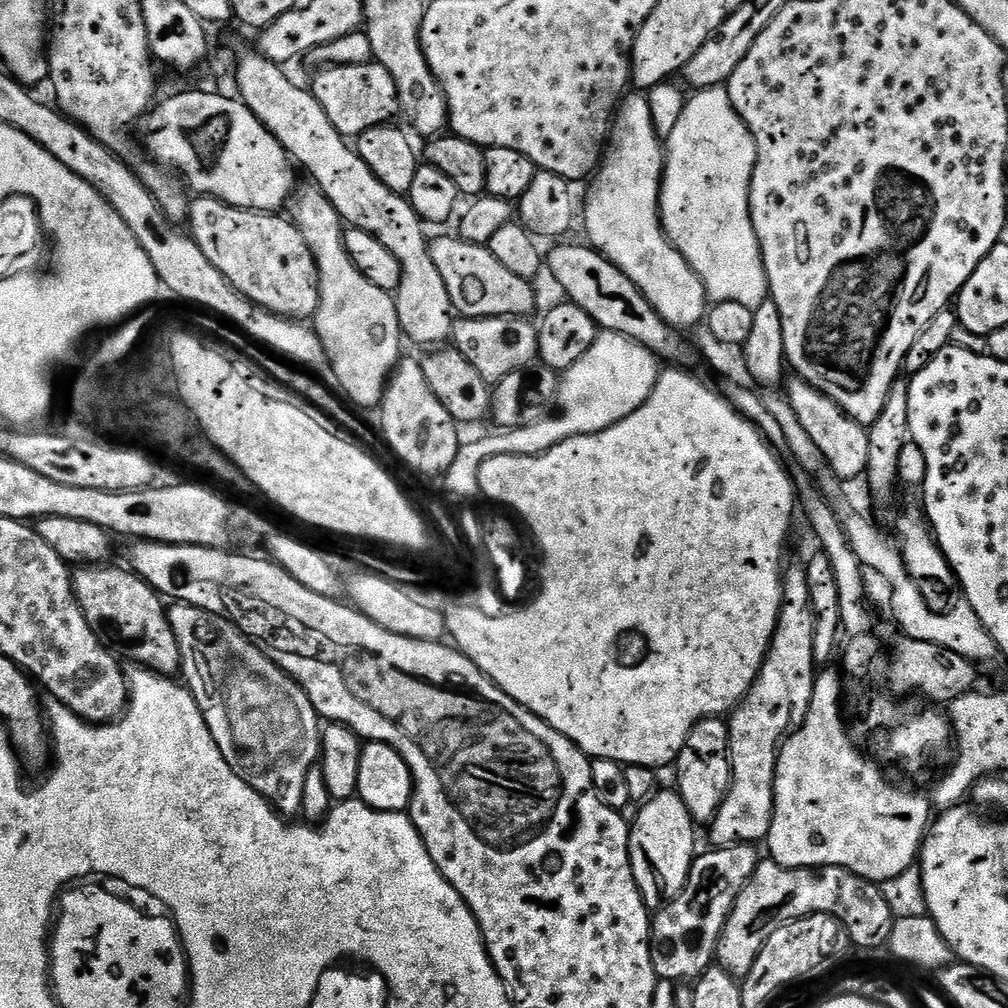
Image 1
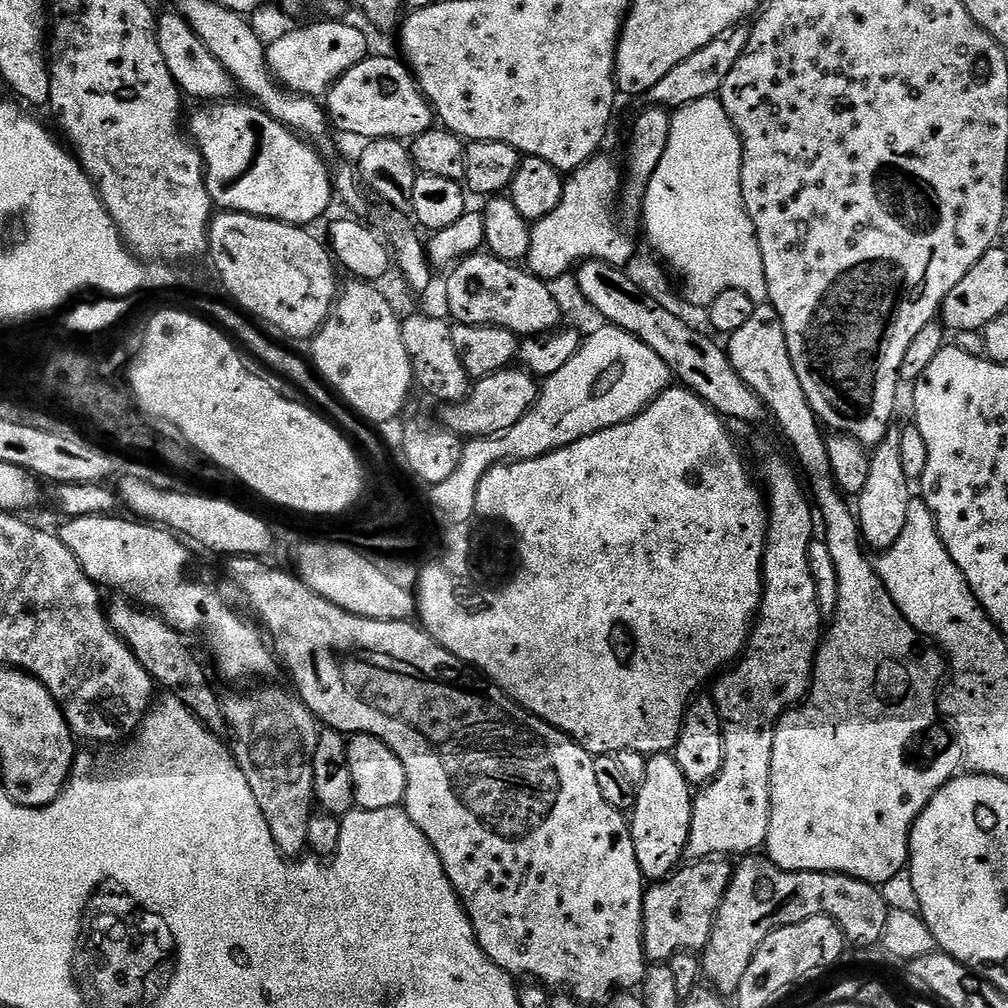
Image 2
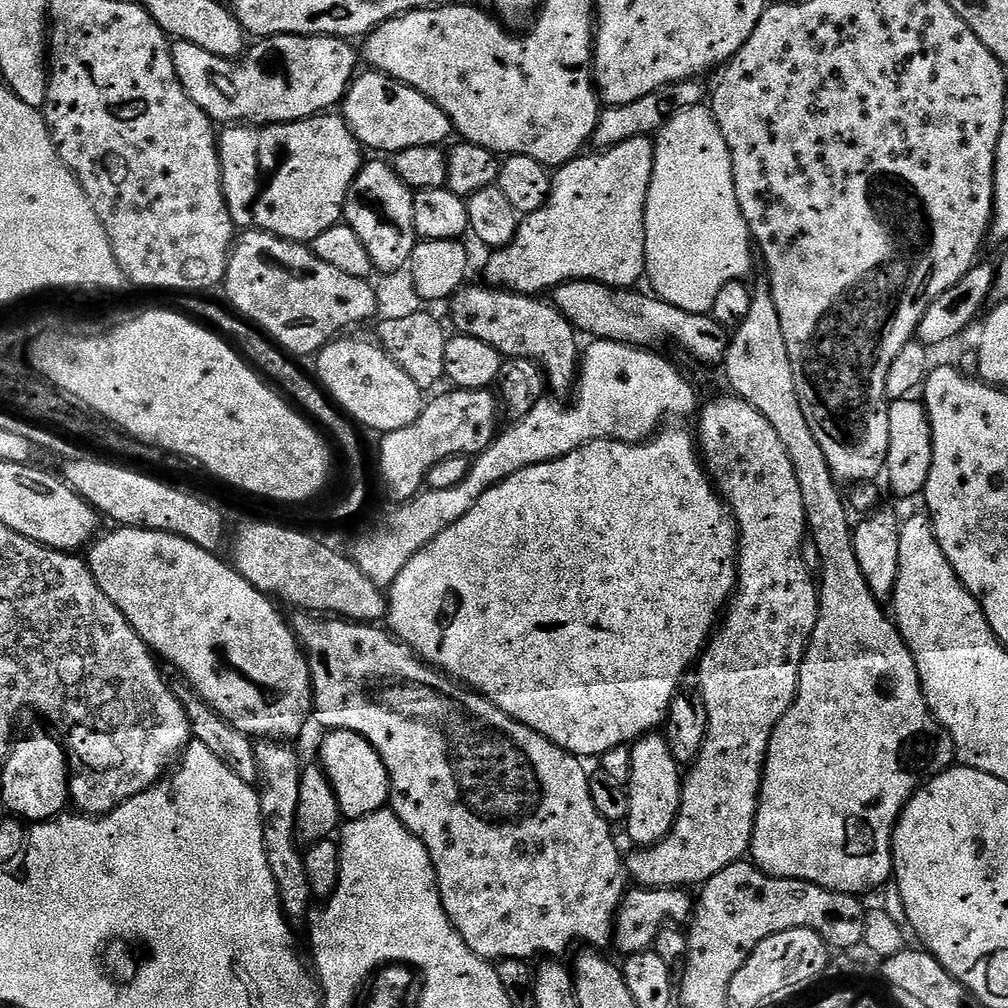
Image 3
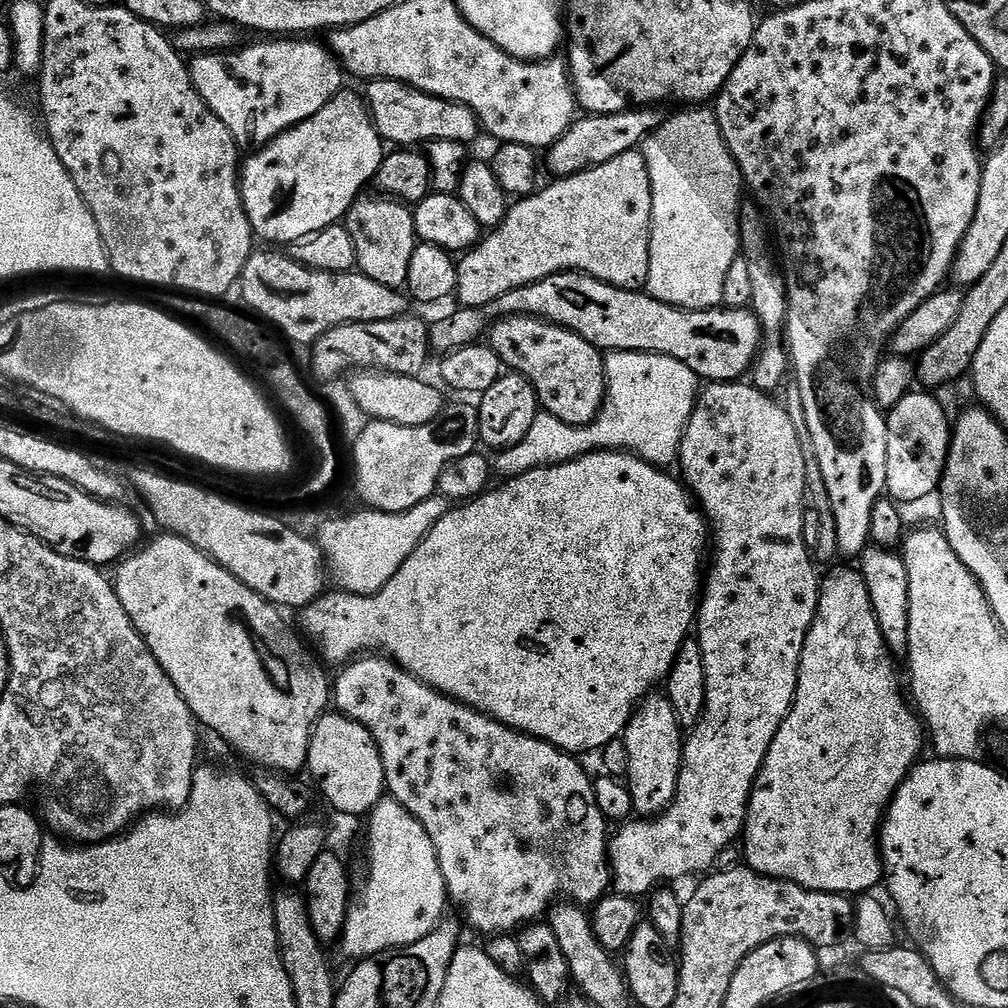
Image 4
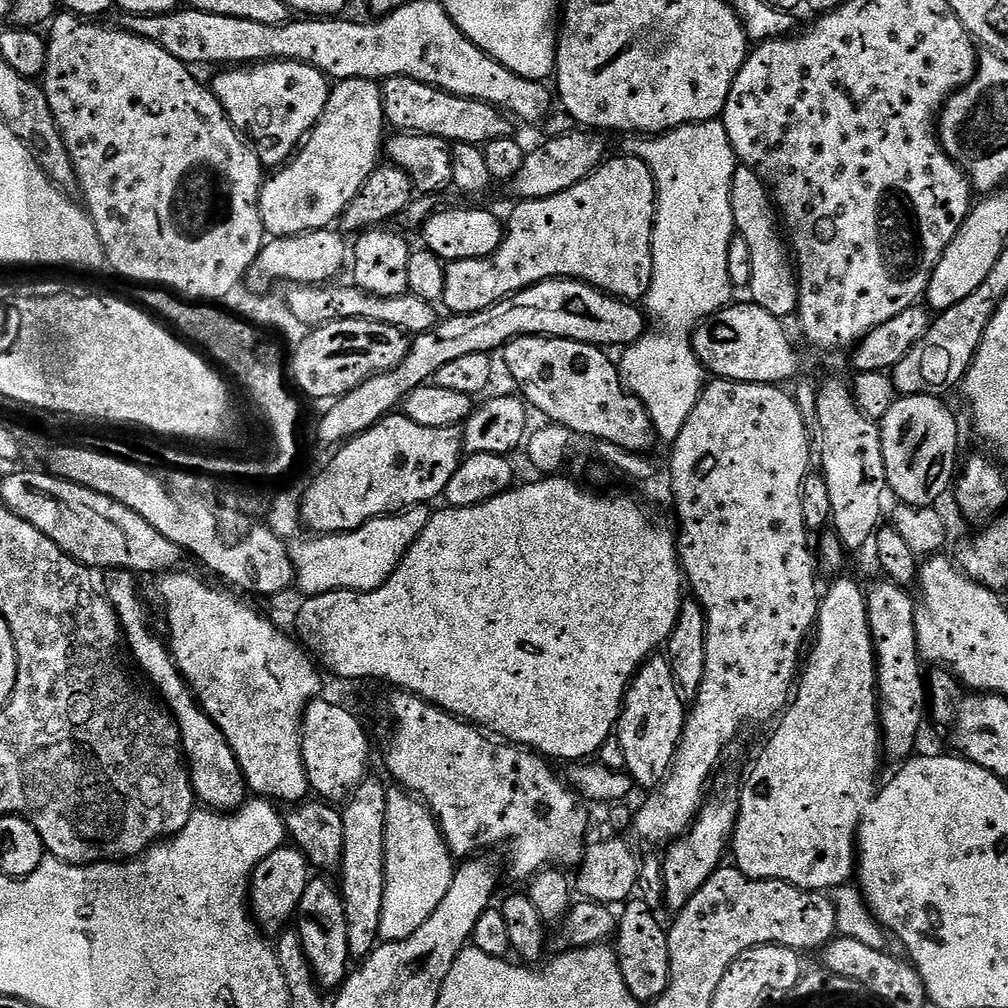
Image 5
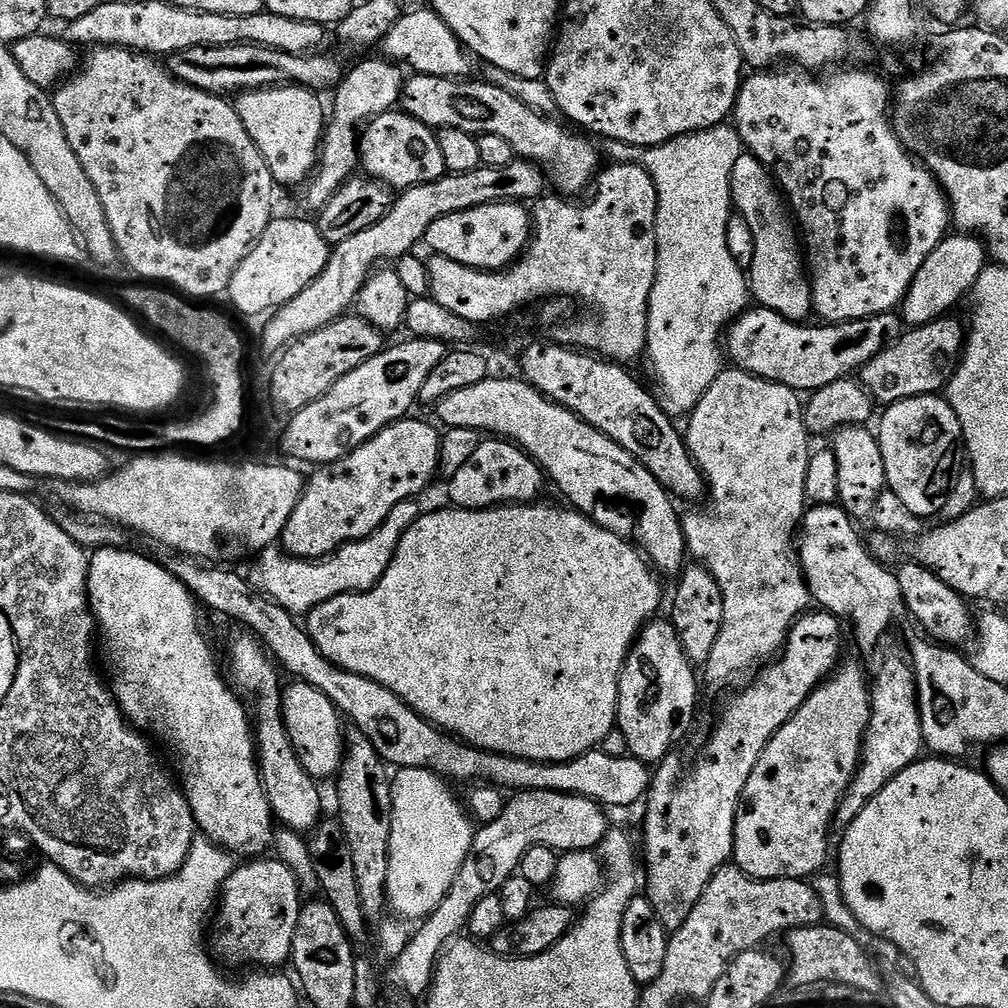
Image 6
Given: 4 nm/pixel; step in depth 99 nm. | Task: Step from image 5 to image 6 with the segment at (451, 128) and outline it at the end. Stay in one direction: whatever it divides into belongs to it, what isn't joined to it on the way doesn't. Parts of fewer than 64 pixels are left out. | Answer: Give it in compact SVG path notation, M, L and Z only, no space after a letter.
M409 75L404 81L399 107L405 114L418 118L418 122L433 130L457 128L475 137L498 134L498 138L506 138L506 142L514 146L517 157L531 164L539 164L544 170L547 183L551 187L553 184L556 187L553 189L565 198L579 197L579 192L587 184L589 187L593 183L598 172L598 155L591 139L577 134L559 119L536 112L506 90L485 83L480 78L472 79Z

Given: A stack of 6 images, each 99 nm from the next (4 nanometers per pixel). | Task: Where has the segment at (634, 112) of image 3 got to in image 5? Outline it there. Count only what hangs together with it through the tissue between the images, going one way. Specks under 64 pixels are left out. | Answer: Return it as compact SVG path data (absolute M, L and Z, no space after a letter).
M575 130L561 136L548 136L545 144L529 151L522 162L522 170L514 174L510 188L517 201L550 198L554 194L562 194L562 190L570 190L570 186L578 186L591 176L601 164L605 163L603 135L592 130Z

